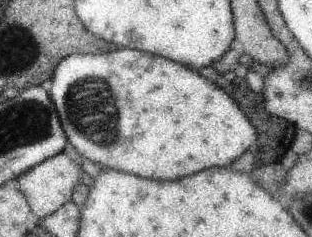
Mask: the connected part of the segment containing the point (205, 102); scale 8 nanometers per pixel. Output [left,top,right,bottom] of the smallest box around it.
[48,48,254,181]

